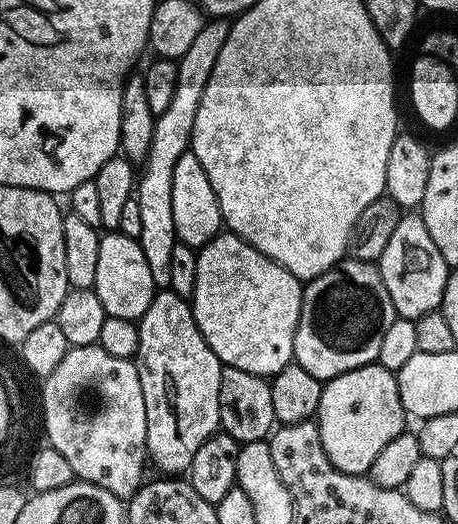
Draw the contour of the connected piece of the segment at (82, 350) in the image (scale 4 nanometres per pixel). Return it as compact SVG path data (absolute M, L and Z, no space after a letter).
M90 344L89 346L68 347L65 358L61 358L61 363L57 366L57 370L53 370L53 374L49 374L42 381L43 384L43 428L47 431L46 443L53 447L69 461L69 466L73 466L76 477L86 480L89 484L96 484L105 490L109 490L109 494L118 496L120 500L126 502L130 500L132 494L138 490L145 482L143 476L143 463L148 463L147 455L147 423L145 422L145 394L141 394L141 378L139 377L139 369L134 359L126 360L125 358L113 358L113 354L109 354L104 348L98 344Z

